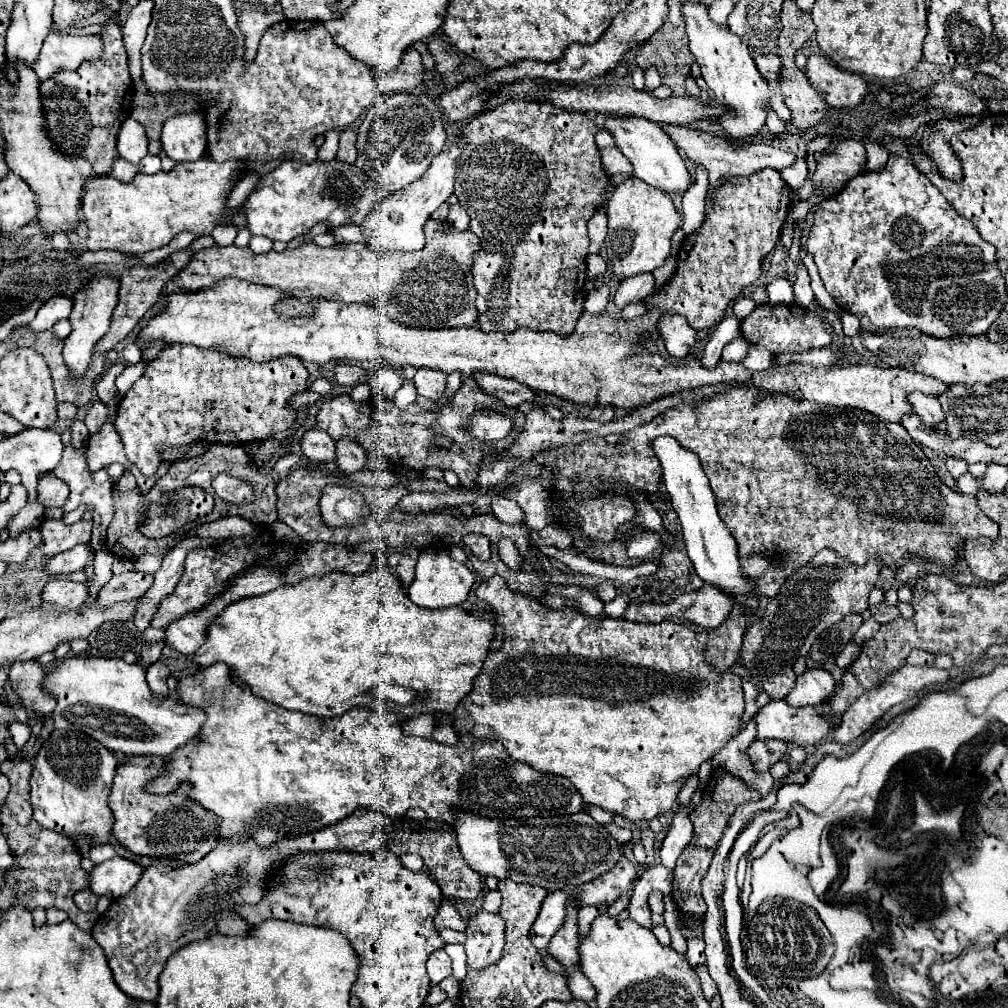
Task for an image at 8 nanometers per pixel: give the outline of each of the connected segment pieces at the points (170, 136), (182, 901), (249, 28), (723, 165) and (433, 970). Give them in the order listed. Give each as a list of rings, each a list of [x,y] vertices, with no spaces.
[[[203,112],[179,114],[163,124],[163,152],[175,162],[191,162],[205,156],[207,122]]]
[[[359,808],[353,816],[341,820],[341,824],[333,824],[333,828],[323,828],[321,832],[311,832],[311,836],[299,836],[283,840],[273,848],[259,848],[253,840],[245,840],[239,844],[219,842],[213,852],[209,852],[199,864],[185,864],[181,868],[167,868],[163,864],[145,868],[139,882],[121,898],[115,898],[111,908],[97,920],[93,928],[93,938],[105,950],[109,966],[113,970],[113,978],[117,986],[137,1000],[155,1002],[159,996],[159,974],[165,968],[171,952],[177,952],[181,946],[203,940],[217,926],[217,920],[223,912],[233,910],[237,904],[257,904],[265,892],[265,880],[275,866],[281,866],[283,860],[297,852],[321,852],[321,850],[351,850],[351,852],[373,852],[385,844],[385,832],[381,828],[393,828],[393,818],[383,818],[377,812],[369,812],[369,808]]]
[[[241,12],[237,18],[237,26],[241,28],[243,36],[245,36],[245,58],[249,62],[253,62],[255,54],[257,54],[257,46],[259,40],[263,36],[263,32],[273,26],[275,22],[281,22],[285,16],[283,14],[261,14],[261,12]]]
[[[661,124],[663,132],[673,140],[673,144],[681,150],[685,150],[685,154],[689,156],[689,160],[693,162],[693,166],[701,166],[709,172],[709,192],[707,192],[707,200],[711,204],[711,200],[715,198],[717,188],[723,184],[725,178],[733,178],[733,176],[749,176],[755,174],[763,168],[773,168],[773,170],[783,170],[785,166],[791,166],[797,158],[791,152],[783,152],[779,148],[773,148],[769,144],[747,144],[747,146],[735,146],[733,142],[727,142],[721,136],[713,136],[709,132],[703,130],[695,130],[689,126],[671,126],[671,124]]]
[[[437,950],[433,952],[433,956],[429,956],[427,974],[431,984],[439,984],[443,978],[451,976],[451,958],[447,956],[445,950]]]

